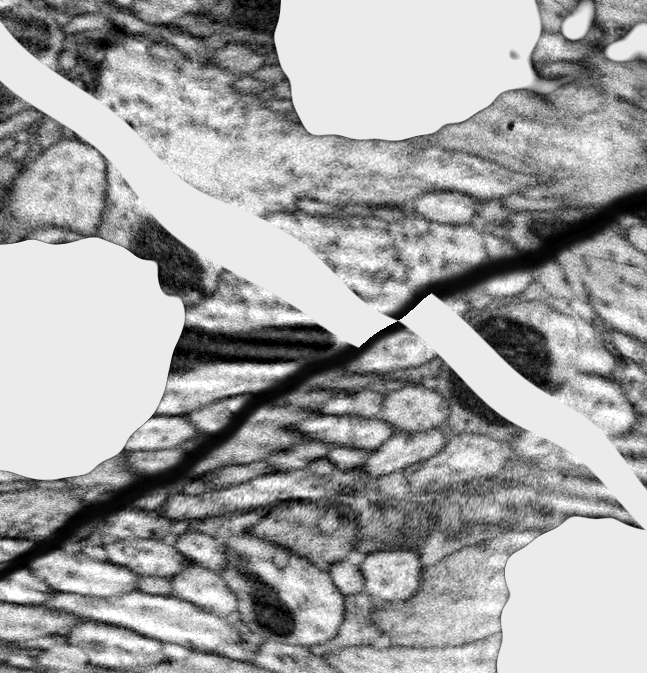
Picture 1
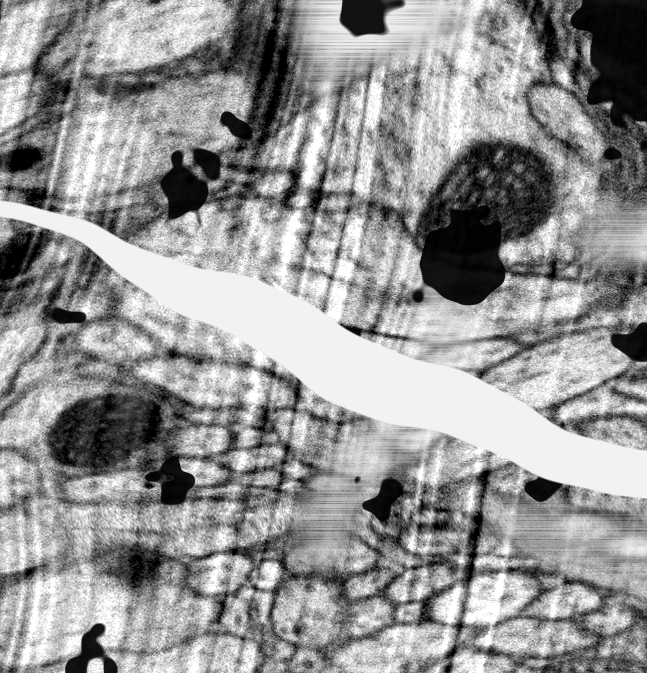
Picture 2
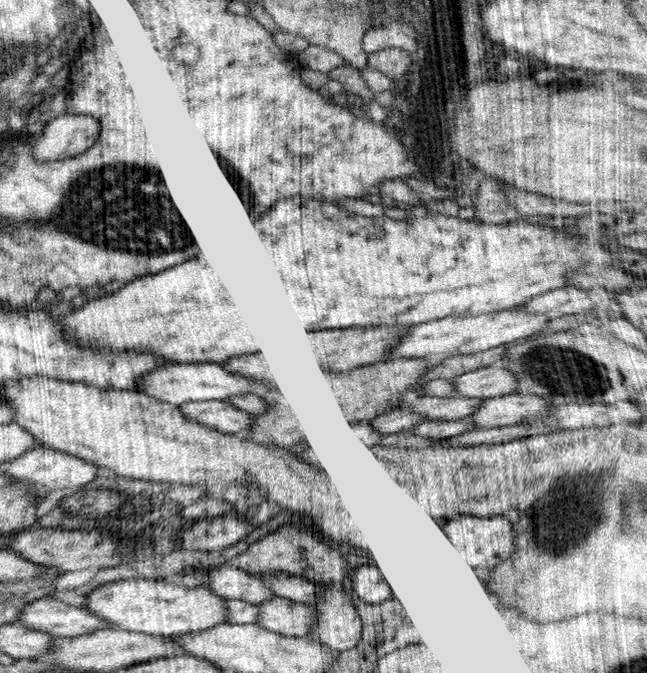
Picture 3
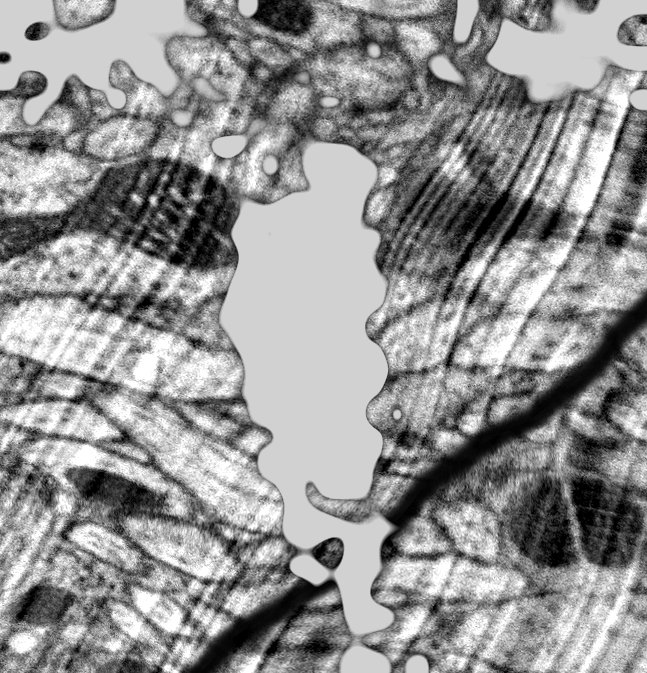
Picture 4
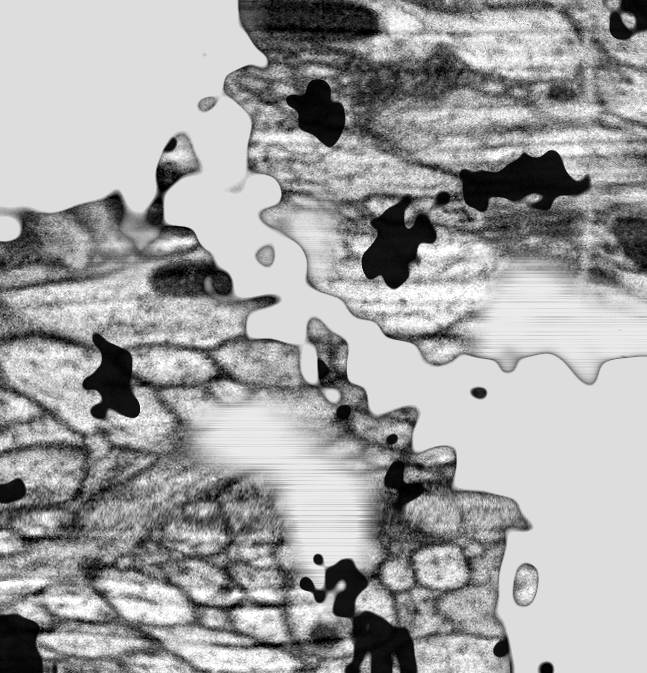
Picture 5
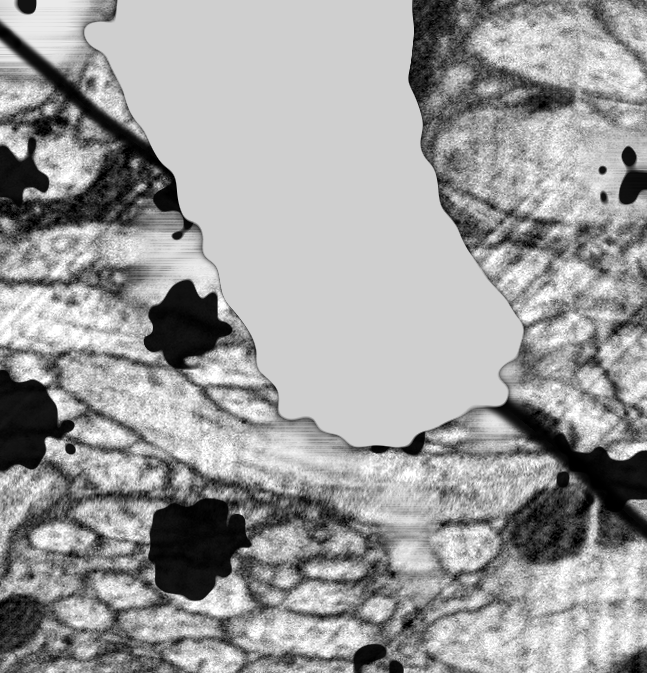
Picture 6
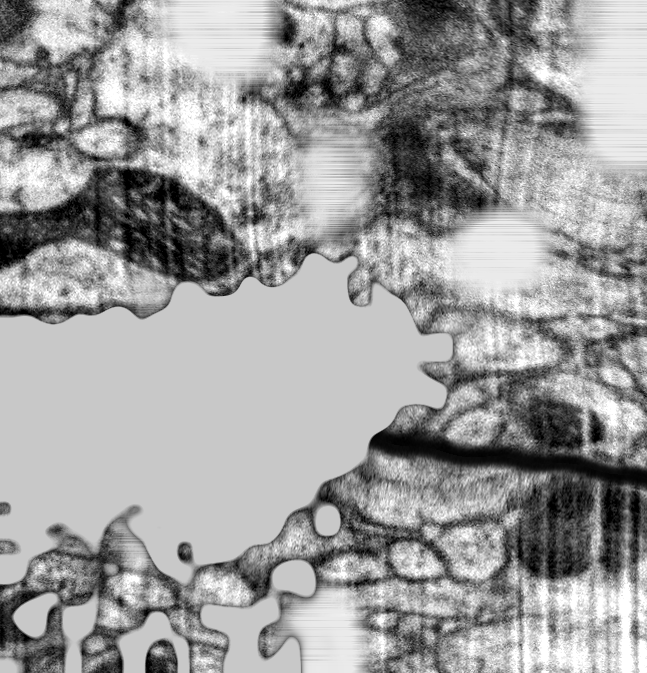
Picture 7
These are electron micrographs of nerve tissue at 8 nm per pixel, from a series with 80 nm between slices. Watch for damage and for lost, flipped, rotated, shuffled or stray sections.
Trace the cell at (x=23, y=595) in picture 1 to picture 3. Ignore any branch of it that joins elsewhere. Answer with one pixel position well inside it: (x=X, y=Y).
(x=49, y=616)

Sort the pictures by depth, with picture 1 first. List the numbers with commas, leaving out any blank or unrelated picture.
1, 5, 2, 3, 6, 7, 4

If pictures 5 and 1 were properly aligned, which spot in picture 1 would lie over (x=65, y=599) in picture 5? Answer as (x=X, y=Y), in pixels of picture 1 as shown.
(x=18, y=584)

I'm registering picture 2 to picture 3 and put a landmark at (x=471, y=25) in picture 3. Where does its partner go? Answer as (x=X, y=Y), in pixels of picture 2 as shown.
(x=229, y=18)

